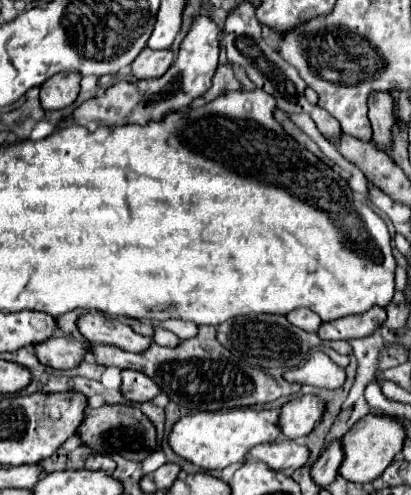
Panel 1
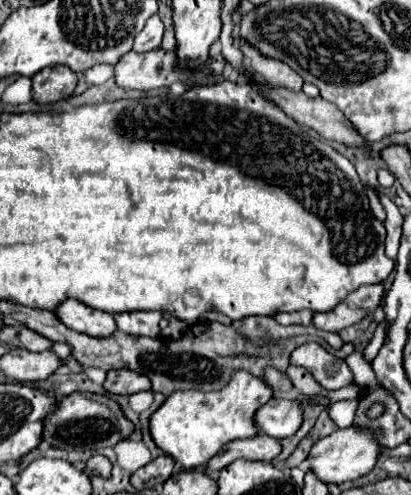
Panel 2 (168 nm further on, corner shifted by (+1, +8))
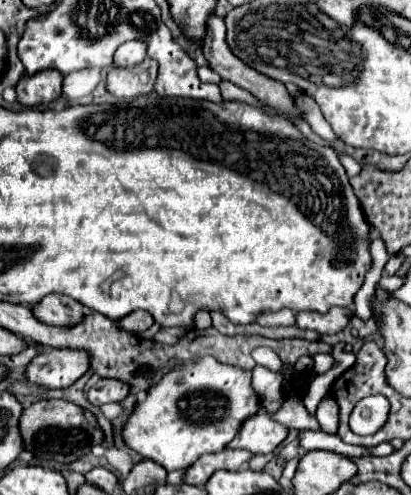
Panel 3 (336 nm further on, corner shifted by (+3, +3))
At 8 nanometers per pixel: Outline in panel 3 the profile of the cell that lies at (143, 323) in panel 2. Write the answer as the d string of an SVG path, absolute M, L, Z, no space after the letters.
M133 311L133 313L125 315L123 319L119 319L117 323L131 329L135 335L141 335L143 331L147 331L153 325L153 317L147 311Z

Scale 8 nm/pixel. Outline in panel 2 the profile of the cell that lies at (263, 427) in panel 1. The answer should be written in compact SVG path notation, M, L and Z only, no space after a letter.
M237 370L231 382L217 392L201 390L177 390L171 392L165 402L149 418L149 436L153 442L175 460L181 468L201 468L207 464L223 444L255 436L255 424L251 424L257 408L271 400L271 390L247 370Z

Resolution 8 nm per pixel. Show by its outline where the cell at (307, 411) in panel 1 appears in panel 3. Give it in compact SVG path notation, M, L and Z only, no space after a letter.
M259 411L249 417L237 437L227 445L231 449L247 449L253 453L271 453L277 445L281 445L289 435L289 429L275 421L269 411Z

